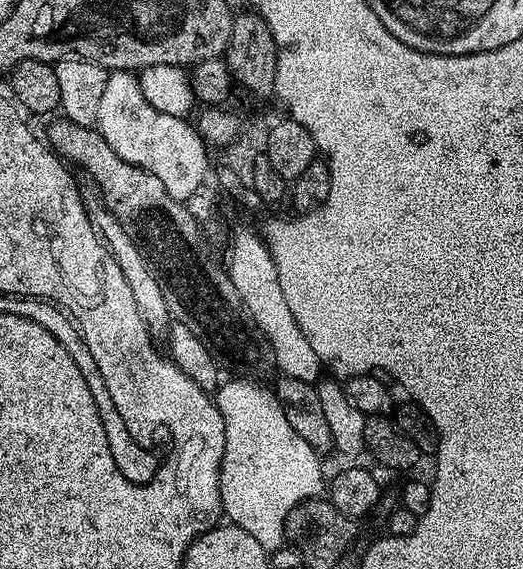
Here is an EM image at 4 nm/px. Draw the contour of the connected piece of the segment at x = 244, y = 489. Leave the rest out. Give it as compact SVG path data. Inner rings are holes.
M230 377L216 392L224 417L224 457L220 469L223 516L244 529L266 552L286 543L286 518L297 503L315 498L323 490L322 463L312 445L296 433L284 415L275 392L246 377Z

